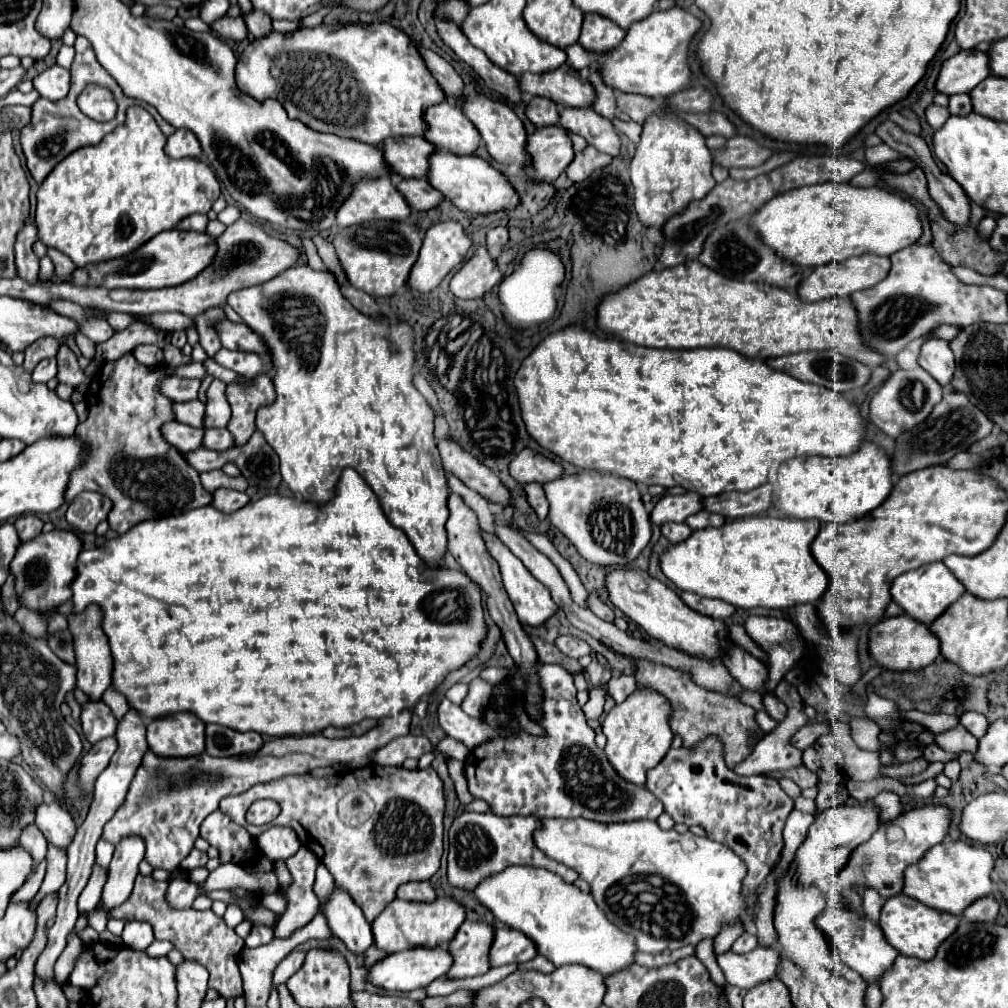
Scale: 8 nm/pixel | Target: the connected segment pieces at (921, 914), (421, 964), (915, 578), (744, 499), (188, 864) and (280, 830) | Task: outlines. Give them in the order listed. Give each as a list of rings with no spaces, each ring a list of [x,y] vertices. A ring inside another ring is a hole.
[[[899,893],[899,895],[893,895],[885,901],[885,905],[881,909],[879,925],[885,933],[885,939],[901,955],[913,955],[913,957],[929,961],[931,957],[935,957],[937,947],[957,929],[959,917],[951,915],[951,913],[941,913],[937,909],[931,909],[931,907],[925,907],[923,903]]]
[[[439,943],[435,947],[415,947],[415,949],[391,953],[385,959],[377,961],[369,969],[369,981],[387,991],[405,993],[413,989],[425,989],[431,981],[445,977],[451,965],[453,965],[453,955],[447,951],[447,943]]]
[[[929,563],[919,569],[907,571],[907,573],[899,575],[891,587],[893,601],[897,605],[901,605],[907,615],[911,615],[913,619],[917,619],[925,625],[931,625],[963,593],[965,593],[965,587],[959,585],[959,581],[953,577],[953,573],[943,563]]]
[[[765,483],[747,493],[733,491],[733,493],[721,493],[715,497],[705,497],[703,505],[705,505],[705,511],[719,513],[729,519],[759,515],[773,505],[773,485]]]
[[[193,849],[183,861],[181,861],[181,869],[183,871],[191,871],[191,869],[197,869],[197,867],[205,867],[205,863],[207,863],[207,853],[203,853],[203,851],[199,851],[199,849]]]
[[[271,827],[263,835],[257,837],[259,849],[271,861],[285,861],[299,851],[299,841],[293,829],[289,827]]]

